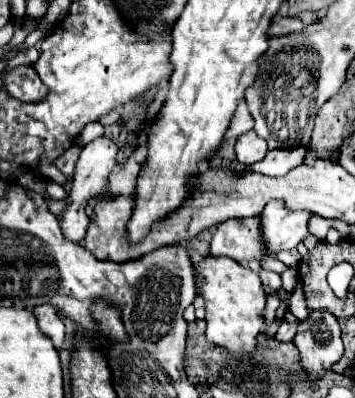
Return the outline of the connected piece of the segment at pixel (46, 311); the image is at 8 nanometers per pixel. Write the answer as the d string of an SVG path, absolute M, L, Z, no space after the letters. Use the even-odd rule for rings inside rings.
M46 305L36 307L36 309L34 309L34 315L38 317L40 331L42 331L46 337L50 337L50 341L54 343L56 349L60 349L62 343L64 343L64 323L62 323L62 319L56 315L54 307L46 307Z

